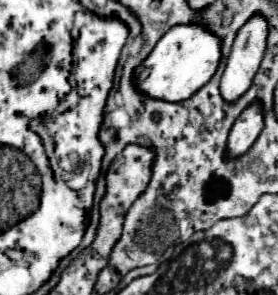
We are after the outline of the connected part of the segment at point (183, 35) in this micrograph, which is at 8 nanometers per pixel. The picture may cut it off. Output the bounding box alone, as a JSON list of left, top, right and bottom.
[136,23,222,101]

